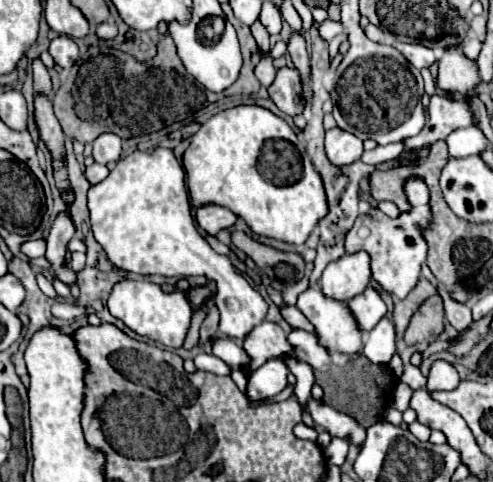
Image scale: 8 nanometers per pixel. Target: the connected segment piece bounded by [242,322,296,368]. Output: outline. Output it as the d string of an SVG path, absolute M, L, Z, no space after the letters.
M262 322L256 326L242 342L248 356L252 356L252 368L260 368L270 358L280 358L284 354L296 356L286 340L286 332L274 322Z

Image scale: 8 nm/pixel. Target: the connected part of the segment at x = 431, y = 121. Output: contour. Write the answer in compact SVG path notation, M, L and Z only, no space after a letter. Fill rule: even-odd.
M432 96L428 106L428 122L418 136L406 140L406 150L416 152L422 150L436 140L444 140L452 130L466 128L474 124L474 112L470 110L470 102L448 100L442 96Z

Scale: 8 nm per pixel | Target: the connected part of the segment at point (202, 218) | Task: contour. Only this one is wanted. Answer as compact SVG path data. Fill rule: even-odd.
M202 204L196 210L196 222L208 234L216 234L222 228L230 228L236 222L236 216L228 208L216 204Z

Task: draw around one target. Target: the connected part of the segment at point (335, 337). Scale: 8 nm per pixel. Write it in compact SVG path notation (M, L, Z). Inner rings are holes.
M310 286L298 296L296 308L310 320L314 326L314 334L318 338L318 344L321 344L330 352L330 354L356 354L362 350L362 330L358 328L356 318L352 316L348 302L346 300L334 300L322 294L320 286Z

